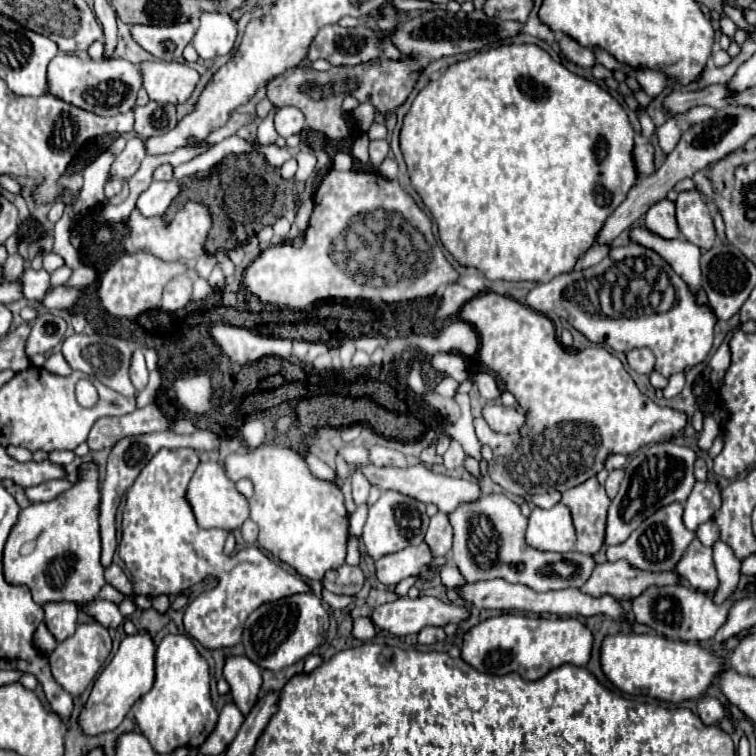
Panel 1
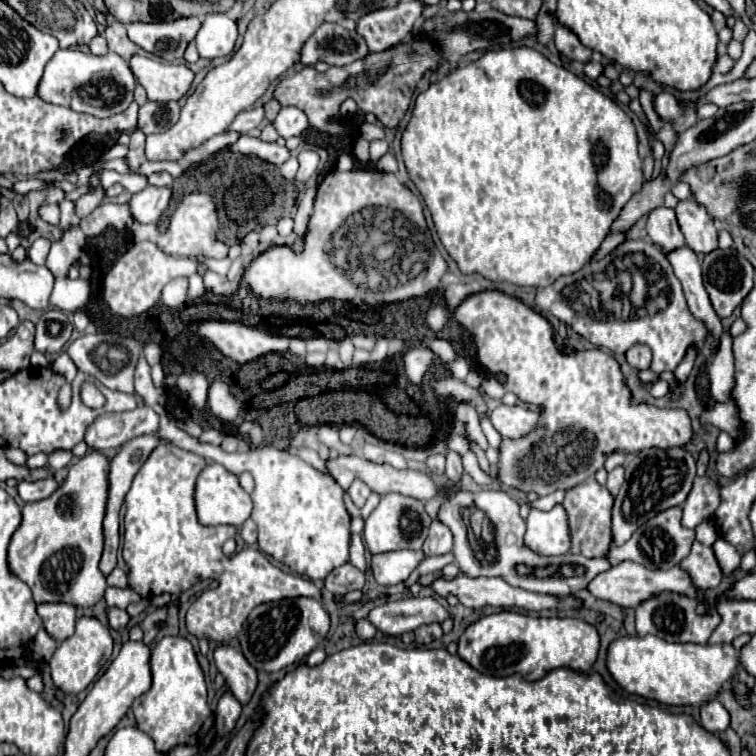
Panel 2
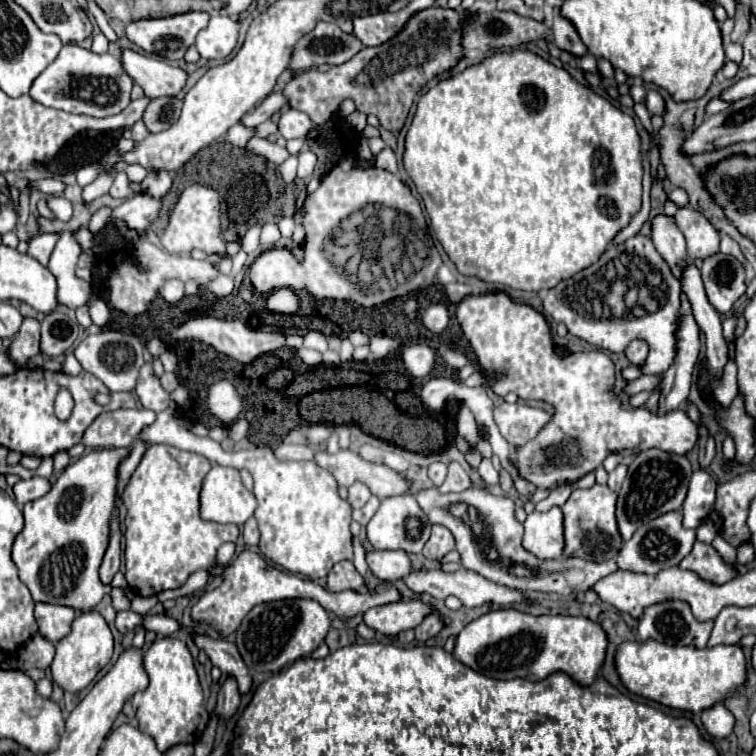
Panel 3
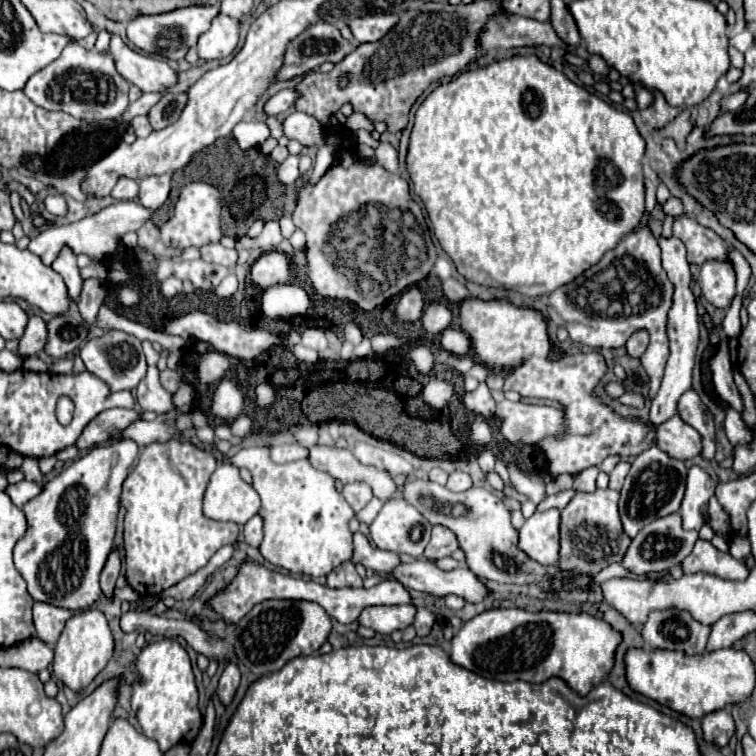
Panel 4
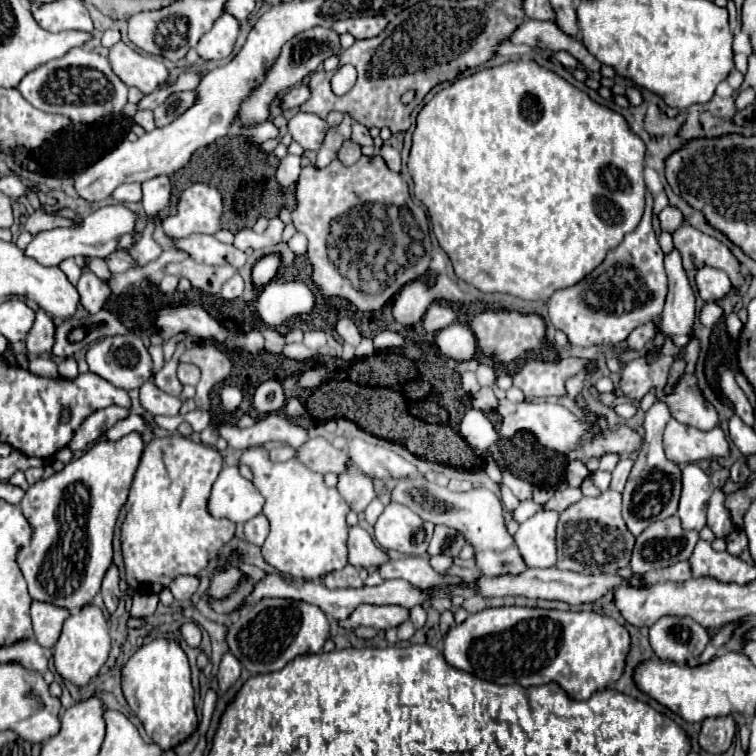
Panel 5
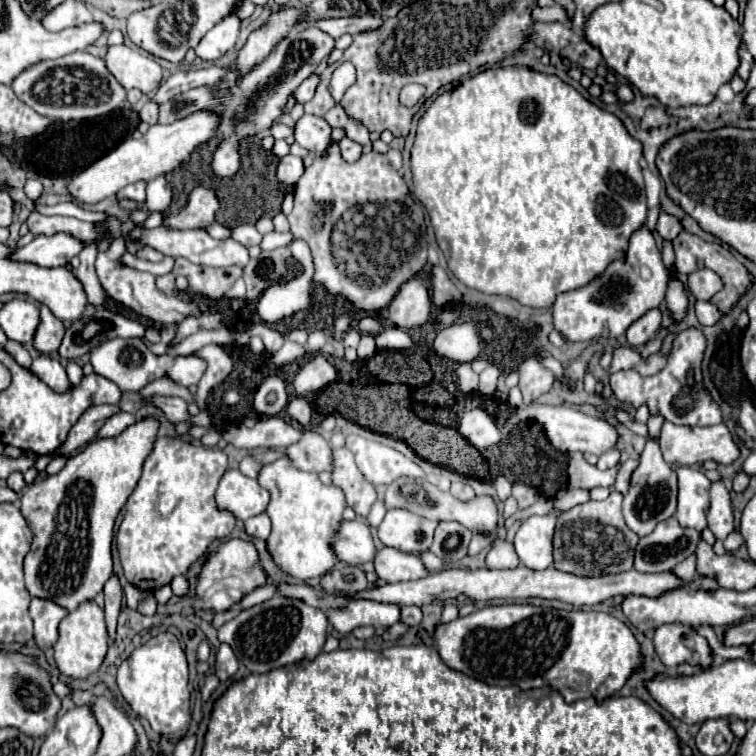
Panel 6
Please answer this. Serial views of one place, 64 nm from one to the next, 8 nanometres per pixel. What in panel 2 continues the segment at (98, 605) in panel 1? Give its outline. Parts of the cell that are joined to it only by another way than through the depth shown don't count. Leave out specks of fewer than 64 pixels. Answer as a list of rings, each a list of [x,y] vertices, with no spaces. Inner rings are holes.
[[[110,608],[108,610],[108,624],[122,632],[122,630],[128,630],[130,628],[130,622],[132,622],[132,616],[126,612],[126,610],[118,610],[118,608]]]

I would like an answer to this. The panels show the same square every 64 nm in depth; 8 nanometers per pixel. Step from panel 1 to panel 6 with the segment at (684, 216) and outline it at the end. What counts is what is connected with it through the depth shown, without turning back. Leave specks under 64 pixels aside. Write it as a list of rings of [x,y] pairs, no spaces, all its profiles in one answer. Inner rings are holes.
[[[682,230],[682,232],[672,240],[672,244],[674,244],[674,254],[676,254],[674,266],[676,266],[678,273],[688,275],[694,272],[695,269],[705,266],[706,268],[710,268],[710,270],[714,270],[716,274],[720,274],[720,278],[722,278],[722,282],[724,282],[724,288],[722,288],[710,302],[718,308],[718,312],[720,312],[722,316],[726,316],[726,314],[738,304],[738,300],[742,298],[742,294],[746,294],[748,288],[752,286],[752,276],[750,276],[750,272],[746,270],[746,266],[744,266],[742,262],[738,262],[738,260],[730,254],[730,250],[724,248],[722,244],[718,244],[718,242],[704,242],[702,238],[698,238],[698,236],[694,236],[694,234],[686,232],[686,230]]]

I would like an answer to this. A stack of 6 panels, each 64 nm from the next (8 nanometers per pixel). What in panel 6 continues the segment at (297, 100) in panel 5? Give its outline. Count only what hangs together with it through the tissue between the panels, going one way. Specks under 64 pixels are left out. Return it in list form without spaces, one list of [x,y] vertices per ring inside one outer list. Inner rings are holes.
[[[312,74],[310,78],[306,78],[300,86],[298,86],[298,90],[294,92],[294,98],[298,100],[298,102],[308,102],[312,96],[314,96],[314,92],[316,92],[316,86],[320,84],[320,74]]]

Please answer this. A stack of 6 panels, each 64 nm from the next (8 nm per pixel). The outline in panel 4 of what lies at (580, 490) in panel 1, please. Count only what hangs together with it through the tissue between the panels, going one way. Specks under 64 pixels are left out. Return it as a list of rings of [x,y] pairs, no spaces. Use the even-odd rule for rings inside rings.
[[[596,490],[592,494],[576,492],[572,502],[562,510],[560,522],[560,560],[564,570],[604,570],[612,562],[622,562],[632,538],[624,534],[620,514],[618,514],[616,490]]]

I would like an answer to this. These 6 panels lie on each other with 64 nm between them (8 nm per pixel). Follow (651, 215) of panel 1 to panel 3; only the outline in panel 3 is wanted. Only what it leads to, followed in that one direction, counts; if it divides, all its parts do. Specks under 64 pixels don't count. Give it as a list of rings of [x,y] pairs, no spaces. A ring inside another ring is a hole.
[[[660,214],[652,220],[652,242],[670,266],[674,278],[680,280],[680,274],[684,274],[684,262],[688,262],[686,240],[672,218]]]

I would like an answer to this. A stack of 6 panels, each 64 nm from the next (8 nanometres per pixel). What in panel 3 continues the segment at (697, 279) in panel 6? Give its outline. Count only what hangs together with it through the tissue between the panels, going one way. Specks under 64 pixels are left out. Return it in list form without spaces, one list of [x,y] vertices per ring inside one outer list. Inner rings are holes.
[[[718,252],[704,260],[700,272],[708,302],[722,314],[730,312],[746,290],[746,272],[742,264],[736,258]]]

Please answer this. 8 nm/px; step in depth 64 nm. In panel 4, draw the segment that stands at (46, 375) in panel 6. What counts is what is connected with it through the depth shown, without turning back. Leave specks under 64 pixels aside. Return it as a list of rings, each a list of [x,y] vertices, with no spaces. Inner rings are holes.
[[[28,356],[26,360],[24,360],[24,366],[22,366],[24,370],[30,370],[30,372],[48,372],[50,368],[48,368],[48,364],[42,360],[42,358],[38,358],[38,356]]]

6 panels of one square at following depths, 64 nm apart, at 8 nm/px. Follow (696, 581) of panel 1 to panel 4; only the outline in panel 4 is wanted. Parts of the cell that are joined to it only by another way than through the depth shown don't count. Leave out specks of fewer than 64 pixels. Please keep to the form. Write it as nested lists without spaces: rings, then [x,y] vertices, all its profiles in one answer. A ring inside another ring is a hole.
[[[698,540],[692,554],[684,558],[682,568],[686,574],[698,574],[698,572],[708,572],[724,580],[744,580],[748,578],[750,570],[746,568],[744,562],[736,560],[728,552],[716,550],[710,542]]]

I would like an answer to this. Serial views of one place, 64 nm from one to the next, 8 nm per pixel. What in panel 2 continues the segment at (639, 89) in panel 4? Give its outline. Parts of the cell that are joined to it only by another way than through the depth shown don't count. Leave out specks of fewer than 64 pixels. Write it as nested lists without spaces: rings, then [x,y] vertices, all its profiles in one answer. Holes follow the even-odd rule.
[[[656,94],[654,98],[654,110],[664,118],[664,120],[674,120],[682,114],[682,106],[676,102],[676,98],[672,94]]]

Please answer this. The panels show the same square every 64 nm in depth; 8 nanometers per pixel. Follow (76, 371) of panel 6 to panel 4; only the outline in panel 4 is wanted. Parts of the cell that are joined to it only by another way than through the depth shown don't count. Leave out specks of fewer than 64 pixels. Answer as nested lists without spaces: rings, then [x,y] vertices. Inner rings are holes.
[[[68,356],[68,358],[62,358],[58,362],[52,362],[50,370],[54,374],[72,374],[72,366],[74,366],[74,360]]]

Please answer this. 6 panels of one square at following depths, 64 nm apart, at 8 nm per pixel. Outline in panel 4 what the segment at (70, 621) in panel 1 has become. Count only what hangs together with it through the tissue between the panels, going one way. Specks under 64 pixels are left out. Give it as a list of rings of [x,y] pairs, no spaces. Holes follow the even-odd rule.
[[[34,602],[34,626],[36,636],[48,644],[54,646],[64,630],[66,620],[72,616],[70,610],[46,604],[46,602]]]

